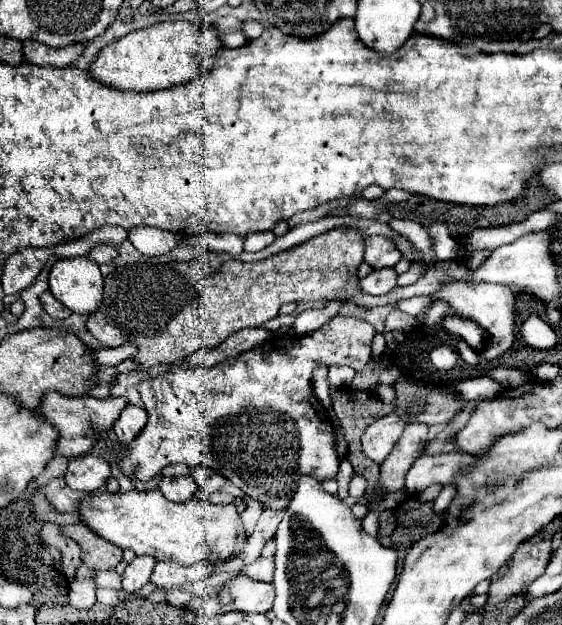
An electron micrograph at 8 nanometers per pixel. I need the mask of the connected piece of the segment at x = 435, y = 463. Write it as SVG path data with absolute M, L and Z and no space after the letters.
M452 451L446 455L420 455L404 477L406 489L410 493L420 493L432 483L448 485L458 471L466 471L472 461L474 455L466 455L462 451Z

